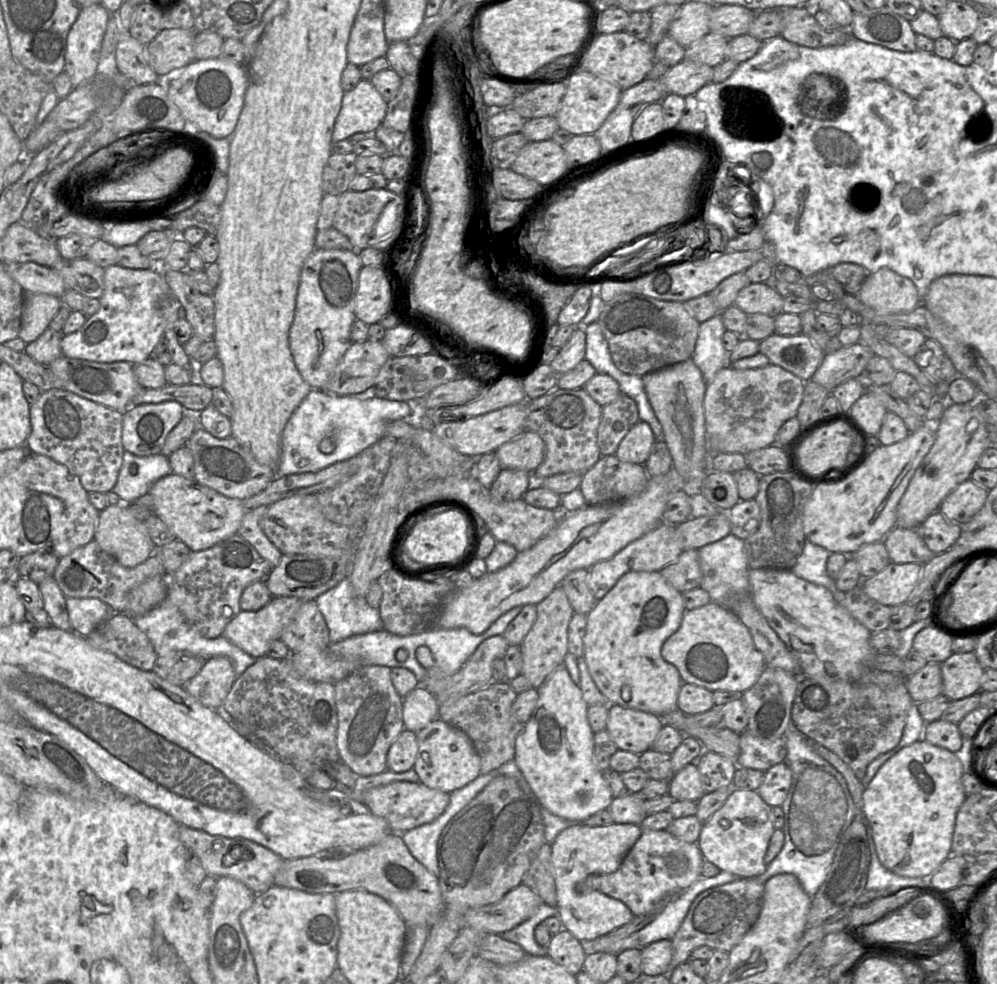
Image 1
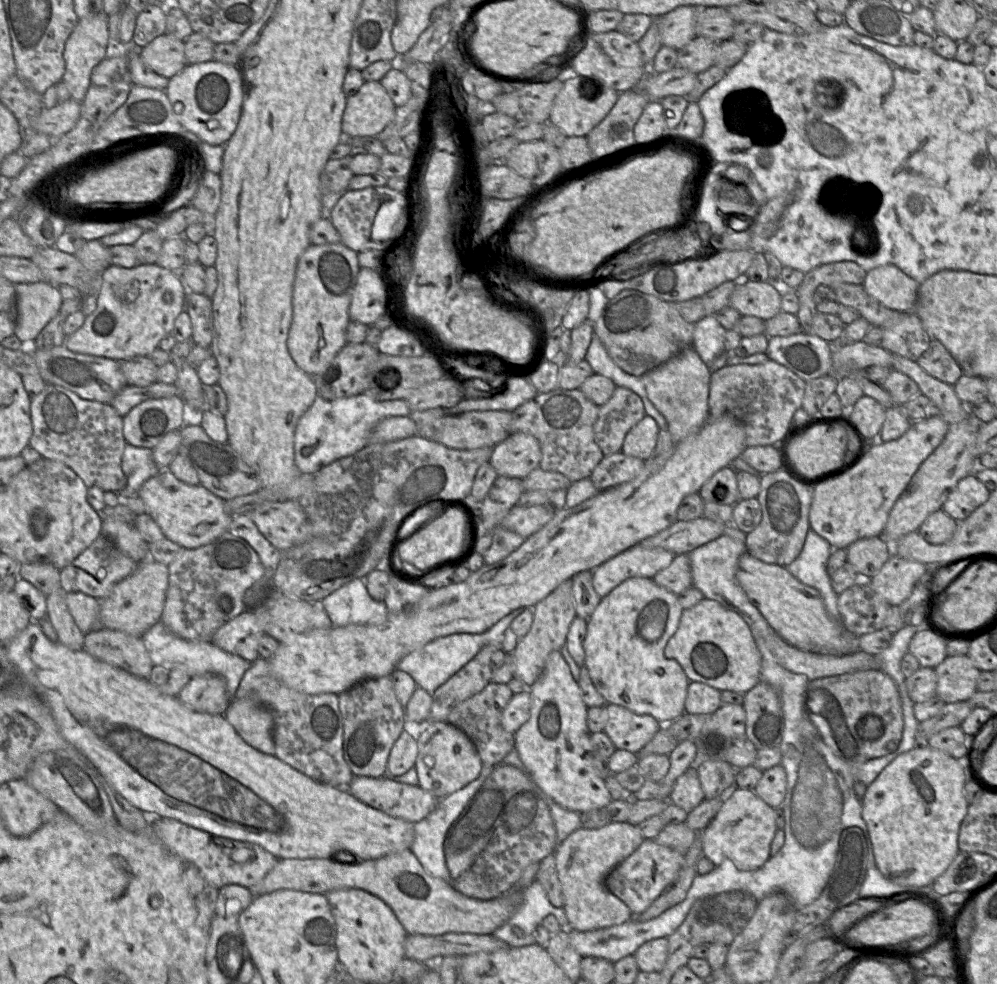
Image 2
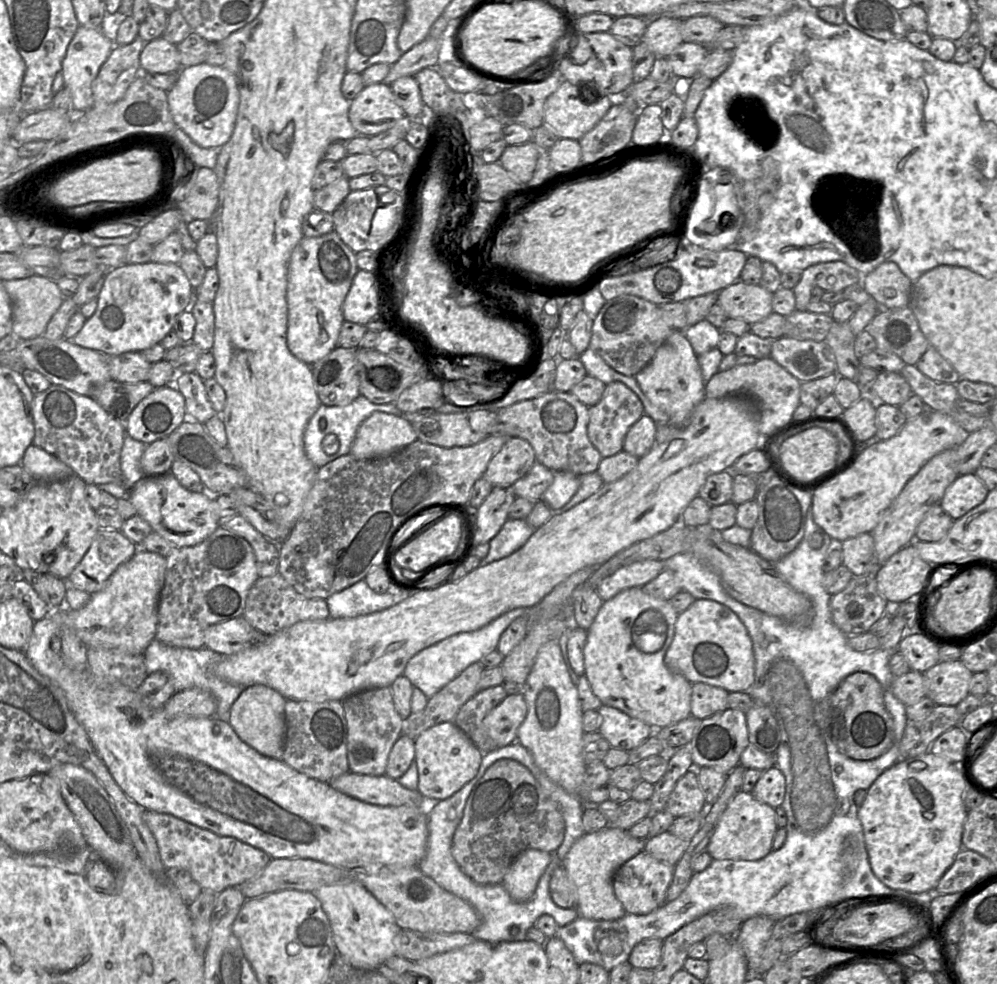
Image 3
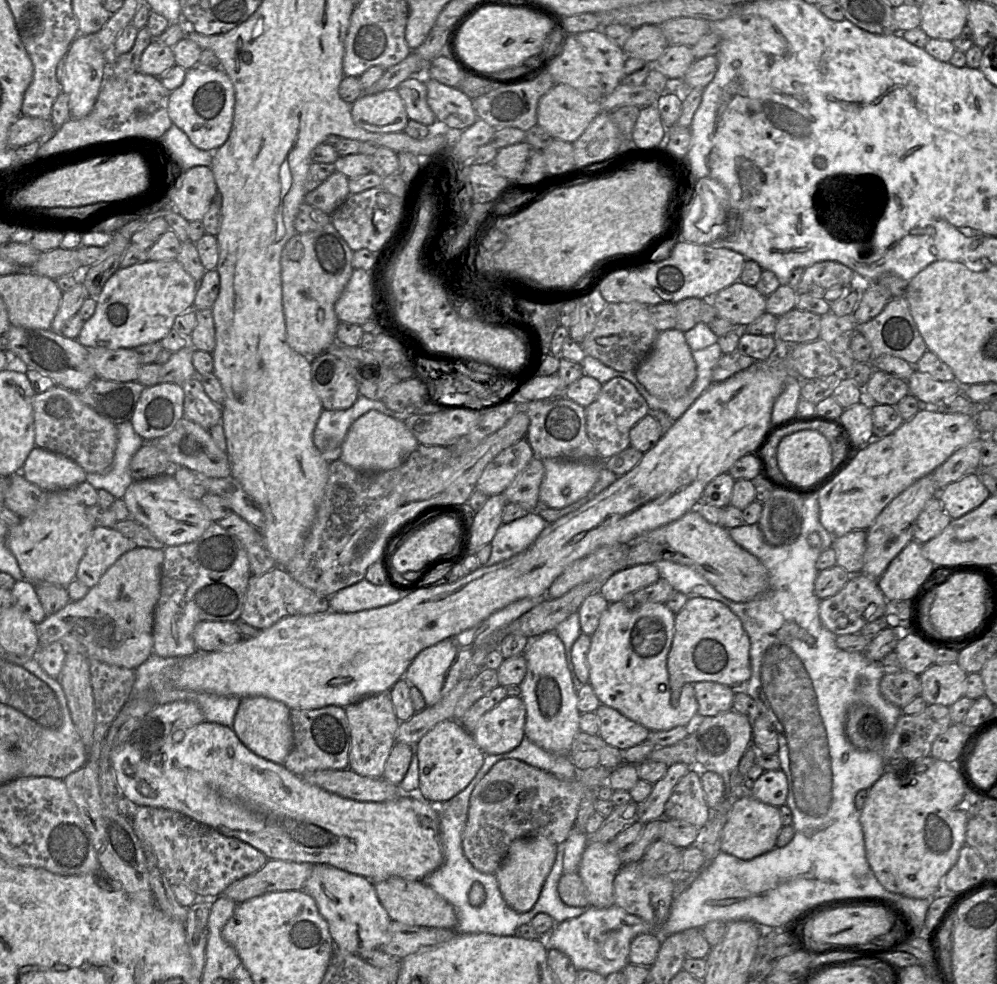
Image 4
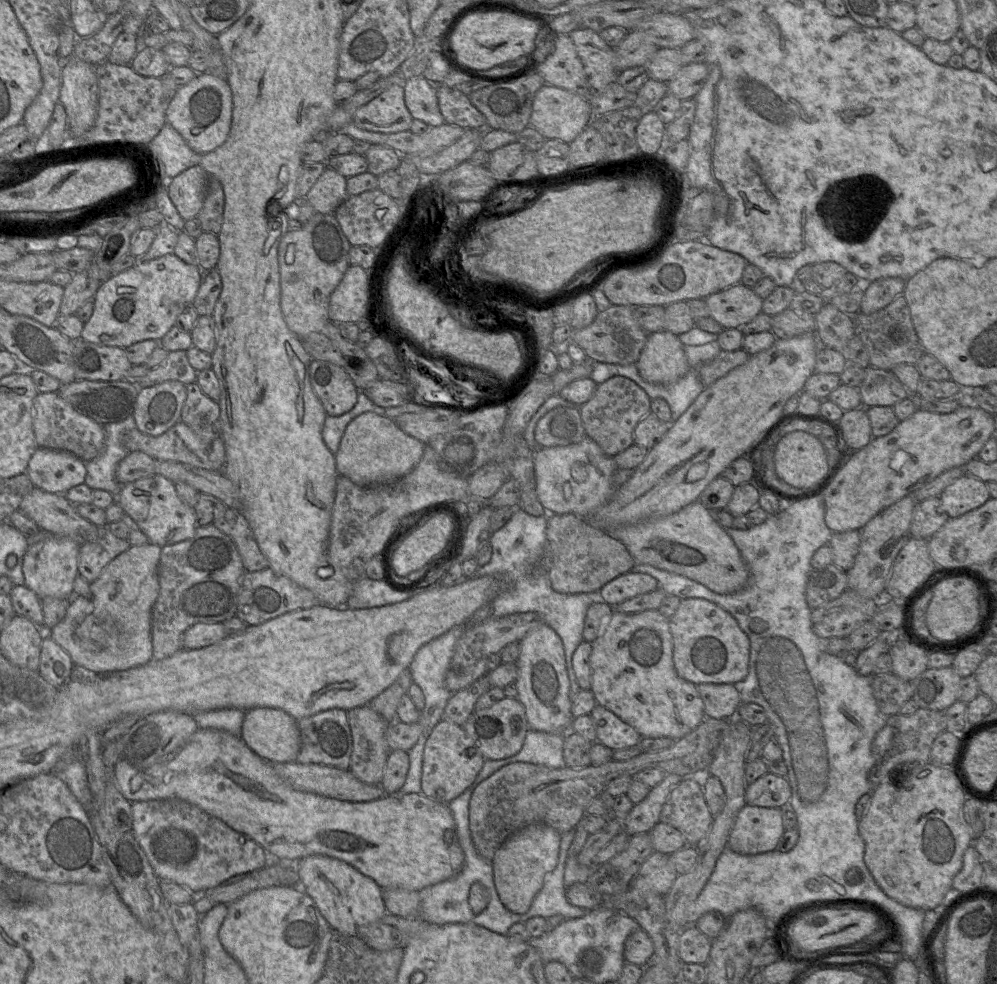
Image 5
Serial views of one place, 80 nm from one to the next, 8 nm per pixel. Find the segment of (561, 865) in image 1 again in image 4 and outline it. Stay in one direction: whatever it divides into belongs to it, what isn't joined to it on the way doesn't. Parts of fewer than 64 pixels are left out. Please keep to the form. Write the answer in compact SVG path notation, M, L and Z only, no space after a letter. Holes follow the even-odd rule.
M612 842L587 844L577 873L589 892L589 907L615 905L613 881L622 867L620 852Z

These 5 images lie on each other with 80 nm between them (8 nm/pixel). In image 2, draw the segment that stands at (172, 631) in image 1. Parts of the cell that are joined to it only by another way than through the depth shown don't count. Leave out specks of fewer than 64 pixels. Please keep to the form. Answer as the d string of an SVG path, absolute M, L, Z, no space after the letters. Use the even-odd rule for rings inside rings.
M161 621L151 626L141 637L154 666L176 665L186 671L191 678L203 674L219 675L226 682L227 691L231 700L234 698L245 671L251 665L249 661L222 650L212 642L182 639L170 632Z

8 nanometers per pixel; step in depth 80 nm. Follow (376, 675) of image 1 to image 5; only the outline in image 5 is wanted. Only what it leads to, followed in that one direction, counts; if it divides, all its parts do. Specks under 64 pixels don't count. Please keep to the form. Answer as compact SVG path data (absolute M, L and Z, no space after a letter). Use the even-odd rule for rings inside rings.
M369 705L347 711L352 736L349 771L360 781L381 783L390 749L386 740L389 723Z

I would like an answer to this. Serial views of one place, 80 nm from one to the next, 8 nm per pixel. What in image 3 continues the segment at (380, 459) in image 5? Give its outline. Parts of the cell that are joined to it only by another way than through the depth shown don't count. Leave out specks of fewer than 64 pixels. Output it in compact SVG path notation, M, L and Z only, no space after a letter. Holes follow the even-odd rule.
M376 411L359 426L350 454L357 459L378 458L401 450L417 439L409 421Z

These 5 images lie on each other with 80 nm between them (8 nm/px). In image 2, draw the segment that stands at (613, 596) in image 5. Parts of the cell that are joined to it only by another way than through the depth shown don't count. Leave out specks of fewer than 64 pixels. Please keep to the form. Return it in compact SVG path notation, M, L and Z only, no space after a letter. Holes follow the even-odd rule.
M637 544L595 568L592 571L593 588L603 598L628 578L653 579L674 558L675 555L665 549L646 549Z

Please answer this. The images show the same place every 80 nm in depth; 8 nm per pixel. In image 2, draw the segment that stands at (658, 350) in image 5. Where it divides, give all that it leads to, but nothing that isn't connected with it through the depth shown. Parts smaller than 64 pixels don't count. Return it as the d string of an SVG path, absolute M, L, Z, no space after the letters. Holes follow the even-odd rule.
M692 345L686 347L668 361L641 376L649 400L667 421L668 431L672 436L674 446L679 441L699 431L708 421L710 376L710 368L702 361Z

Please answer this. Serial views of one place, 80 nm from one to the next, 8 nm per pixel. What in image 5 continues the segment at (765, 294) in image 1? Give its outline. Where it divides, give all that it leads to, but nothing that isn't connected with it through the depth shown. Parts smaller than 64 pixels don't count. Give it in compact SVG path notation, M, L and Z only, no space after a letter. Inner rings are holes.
M741 283L732 285L705 299L710 317L724 329L739 328L762 312L763 299Z

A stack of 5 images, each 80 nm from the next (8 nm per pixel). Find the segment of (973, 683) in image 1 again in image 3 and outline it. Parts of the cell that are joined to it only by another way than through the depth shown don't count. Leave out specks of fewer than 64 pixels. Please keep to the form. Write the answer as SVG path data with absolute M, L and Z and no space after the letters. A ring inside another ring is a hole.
M960 659L939 661L923 673L926 697L936 705L956 706L970 694L972 674Z

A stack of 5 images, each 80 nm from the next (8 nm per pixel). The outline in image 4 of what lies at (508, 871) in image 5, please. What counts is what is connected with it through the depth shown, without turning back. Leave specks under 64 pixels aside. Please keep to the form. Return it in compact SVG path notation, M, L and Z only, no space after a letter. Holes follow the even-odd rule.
M528 836L516 839L496 872L500 892L505 902L515 911L524 913L532 909L543 884L555 862L557 844L545 836Z

